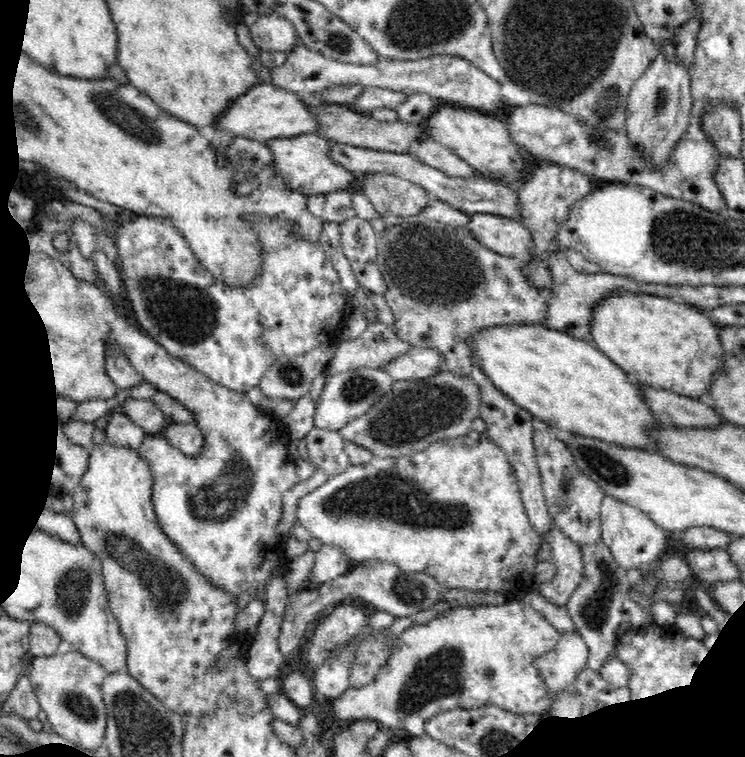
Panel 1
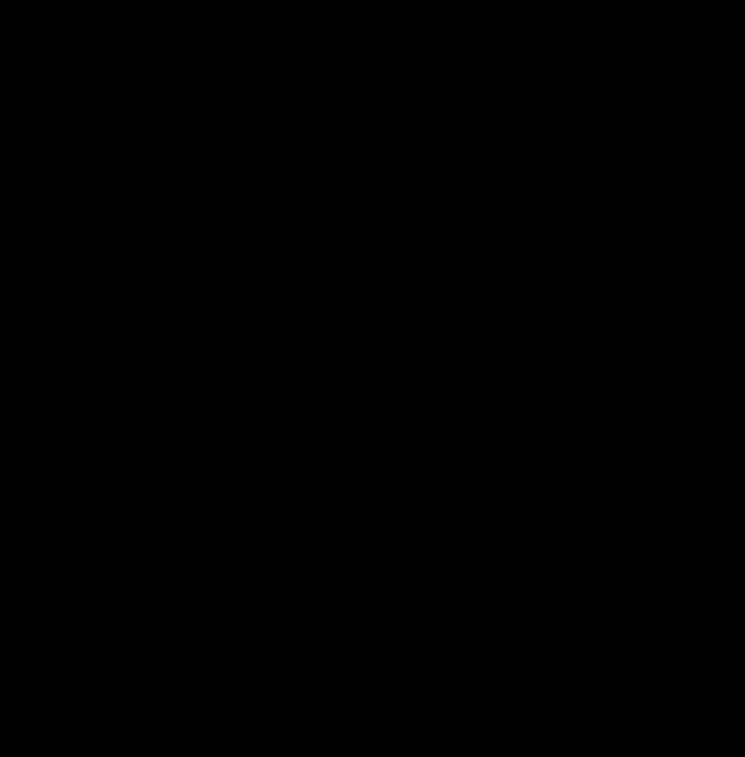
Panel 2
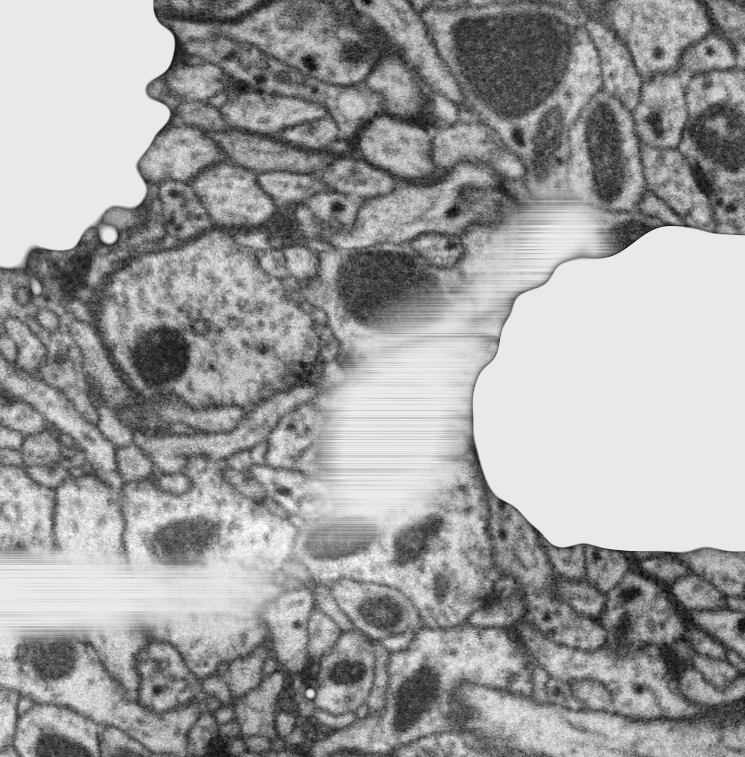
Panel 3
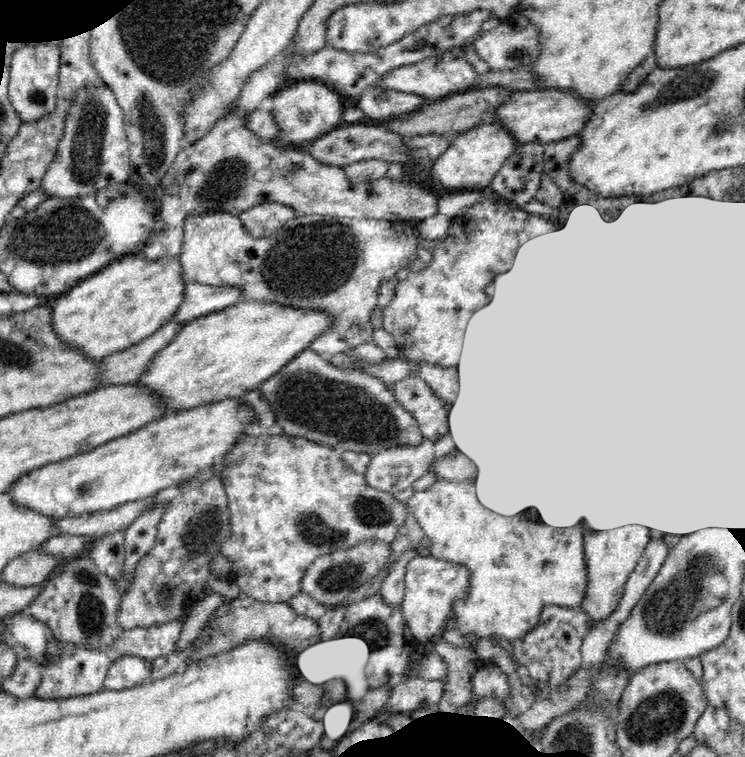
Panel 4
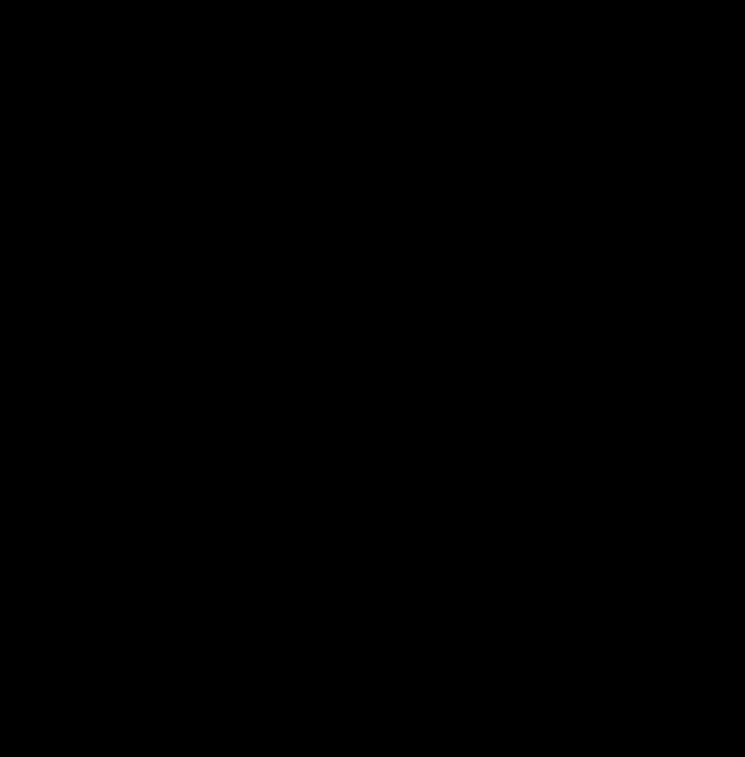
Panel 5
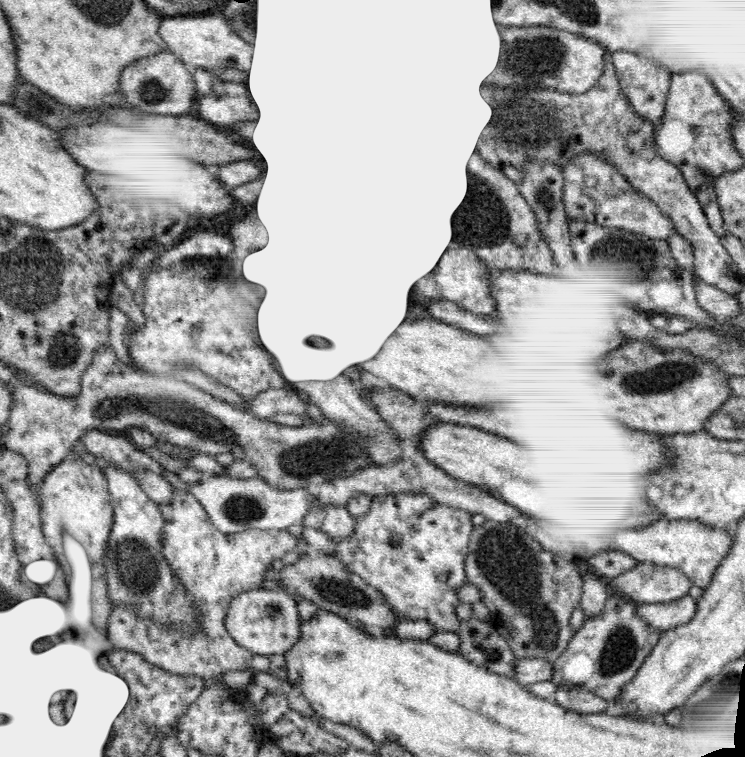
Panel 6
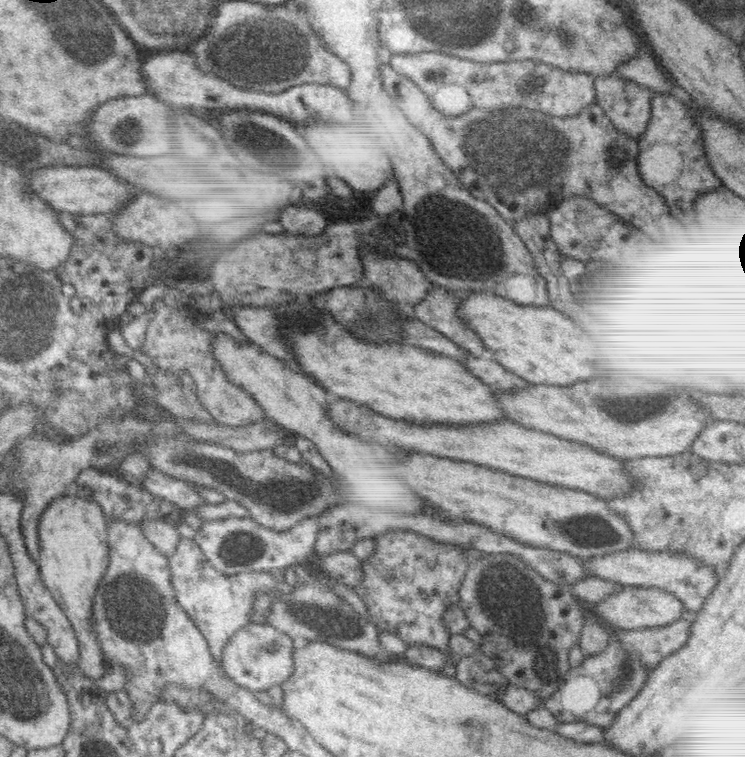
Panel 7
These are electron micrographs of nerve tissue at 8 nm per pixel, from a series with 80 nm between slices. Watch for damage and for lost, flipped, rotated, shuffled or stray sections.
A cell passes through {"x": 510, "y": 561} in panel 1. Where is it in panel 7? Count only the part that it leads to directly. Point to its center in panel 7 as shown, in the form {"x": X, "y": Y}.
{"x": 409, "y": 583}

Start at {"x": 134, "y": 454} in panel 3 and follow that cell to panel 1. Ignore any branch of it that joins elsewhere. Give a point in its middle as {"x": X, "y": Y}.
{"x": 145, "y": 413}

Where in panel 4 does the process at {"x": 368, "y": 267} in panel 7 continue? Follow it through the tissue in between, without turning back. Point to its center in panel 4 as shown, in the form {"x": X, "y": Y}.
{"x": 262, "y": 220}

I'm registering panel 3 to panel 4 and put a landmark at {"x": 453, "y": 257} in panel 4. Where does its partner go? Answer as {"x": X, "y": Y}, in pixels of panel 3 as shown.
{"x": 245, "y": 292}

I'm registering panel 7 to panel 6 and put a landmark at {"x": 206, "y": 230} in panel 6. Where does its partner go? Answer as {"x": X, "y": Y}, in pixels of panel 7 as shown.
{"x": 198, "y": 268}

